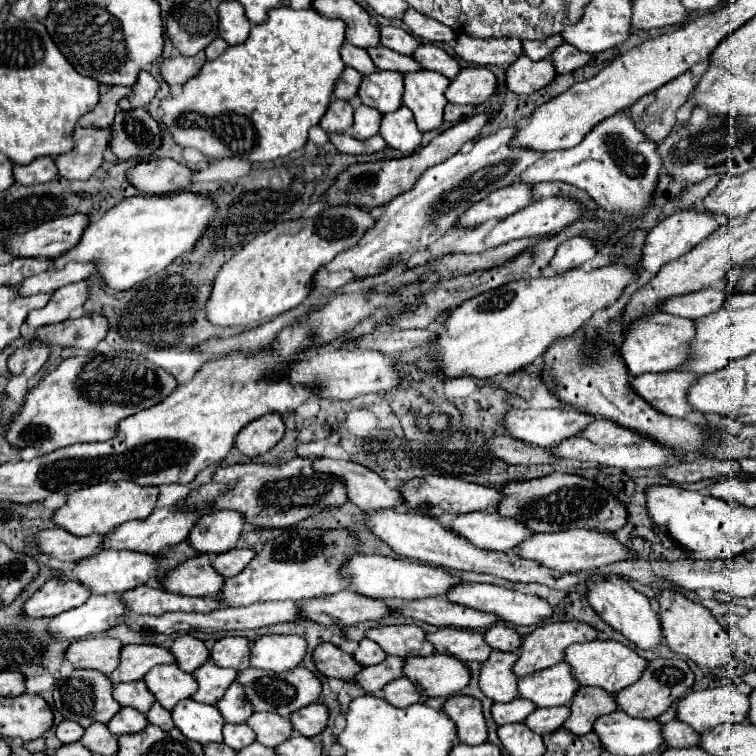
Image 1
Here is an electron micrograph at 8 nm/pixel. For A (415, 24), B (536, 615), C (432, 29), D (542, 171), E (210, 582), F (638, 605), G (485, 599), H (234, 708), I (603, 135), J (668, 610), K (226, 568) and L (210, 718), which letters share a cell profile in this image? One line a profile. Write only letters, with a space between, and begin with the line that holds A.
A C
B G
D I
E
F
H
J
K
L

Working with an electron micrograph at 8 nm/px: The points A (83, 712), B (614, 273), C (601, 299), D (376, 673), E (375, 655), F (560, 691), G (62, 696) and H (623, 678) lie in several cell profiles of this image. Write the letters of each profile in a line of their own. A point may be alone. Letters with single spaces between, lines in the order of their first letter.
A G
B C
D
E
F
H

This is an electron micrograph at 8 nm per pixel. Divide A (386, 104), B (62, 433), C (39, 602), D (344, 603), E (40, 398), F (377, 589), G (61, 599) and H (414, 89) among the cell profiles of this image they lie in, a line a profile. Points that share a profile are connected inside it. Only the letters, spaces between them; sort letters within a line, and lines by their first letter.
A
B E
C G
D
F
H

